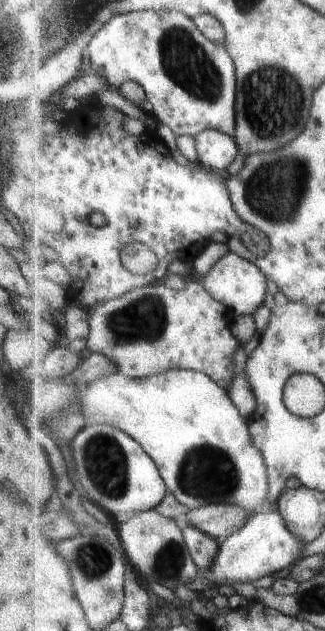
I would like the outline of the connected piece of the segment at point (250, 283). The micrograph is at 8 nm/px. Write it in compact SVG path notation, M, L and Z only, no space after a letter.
M234 252L228 253L220 259L211 271L204 276L197 276L202 284L228 308L233 316L252 315L264 305L268 294L267 274L256 263Z

